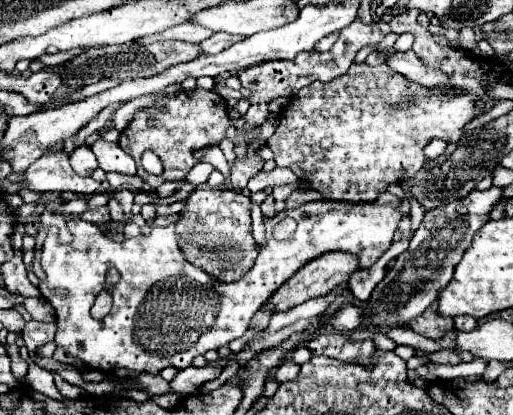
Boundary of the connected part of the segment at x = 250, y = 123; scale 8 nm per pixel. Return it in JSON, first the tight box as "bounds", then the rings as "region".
{"bounds":[243,103,269,129],"region":[[[267,103],[251,105],[249,111],[247,111],[247,115],[243,117],[243,119],[245,119],[245,127],[249,129],[249,127],[257,127],[257,125],[261,125],[261,123],[267,119],[267,115],[269,115],[269,111],[267,111]]]}

